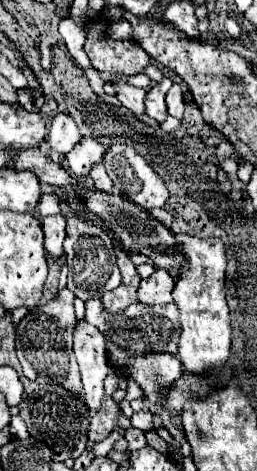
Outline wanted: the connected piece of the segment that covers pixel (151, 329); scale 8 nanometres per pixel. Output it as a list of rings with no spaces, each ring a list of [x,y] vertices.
[[[90,298],[86,300],[86,318],[90,324],[98,326],[100,332],[108,334],[112,332],[112,340],[116,340],[116,344],[132,348],[132,352],[150,352],[150,350],[158,350],[158,352],[178,352],[178,340],[180,340],[180,316],[178,316],[178,306],[172,304],[164,304],[164,306],[146,306],[142,302],[132,304],[130,308],[124,310],[122,316],[104,316],[102,312],[102,304],[98,298]]]

